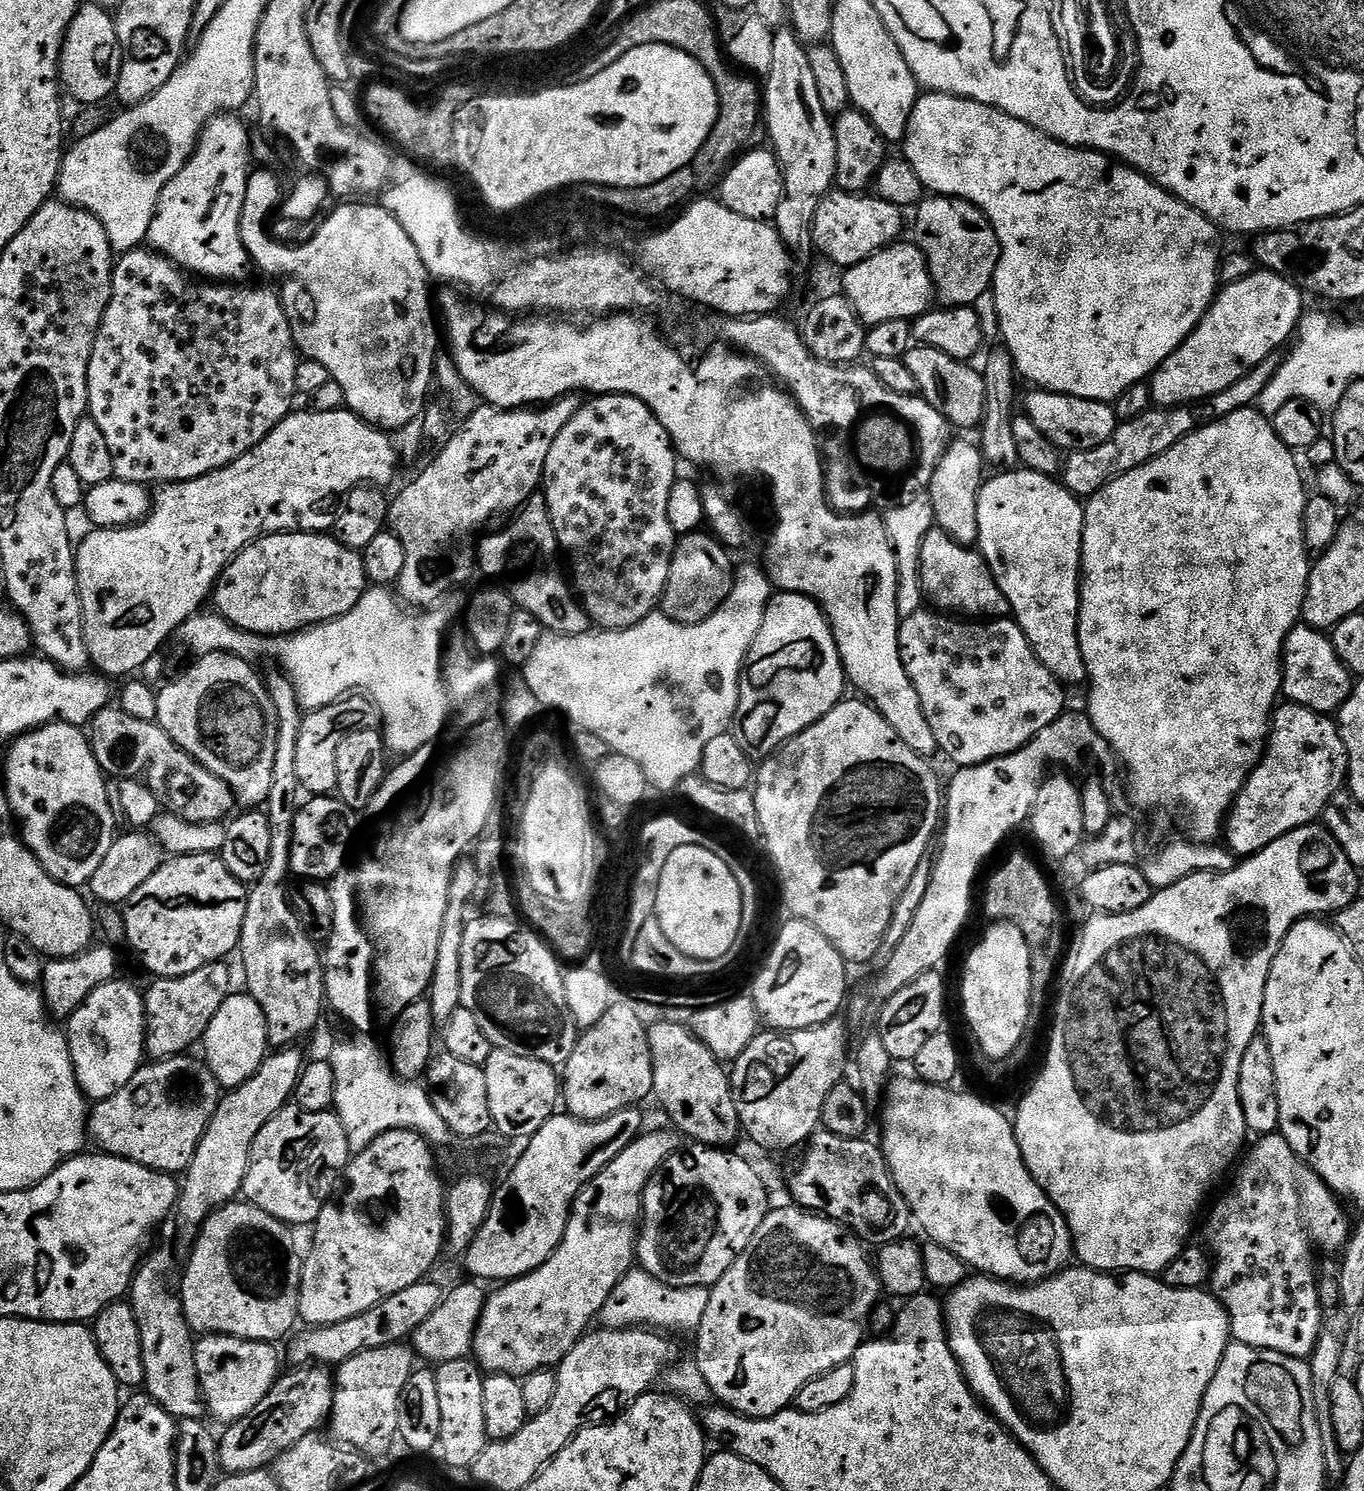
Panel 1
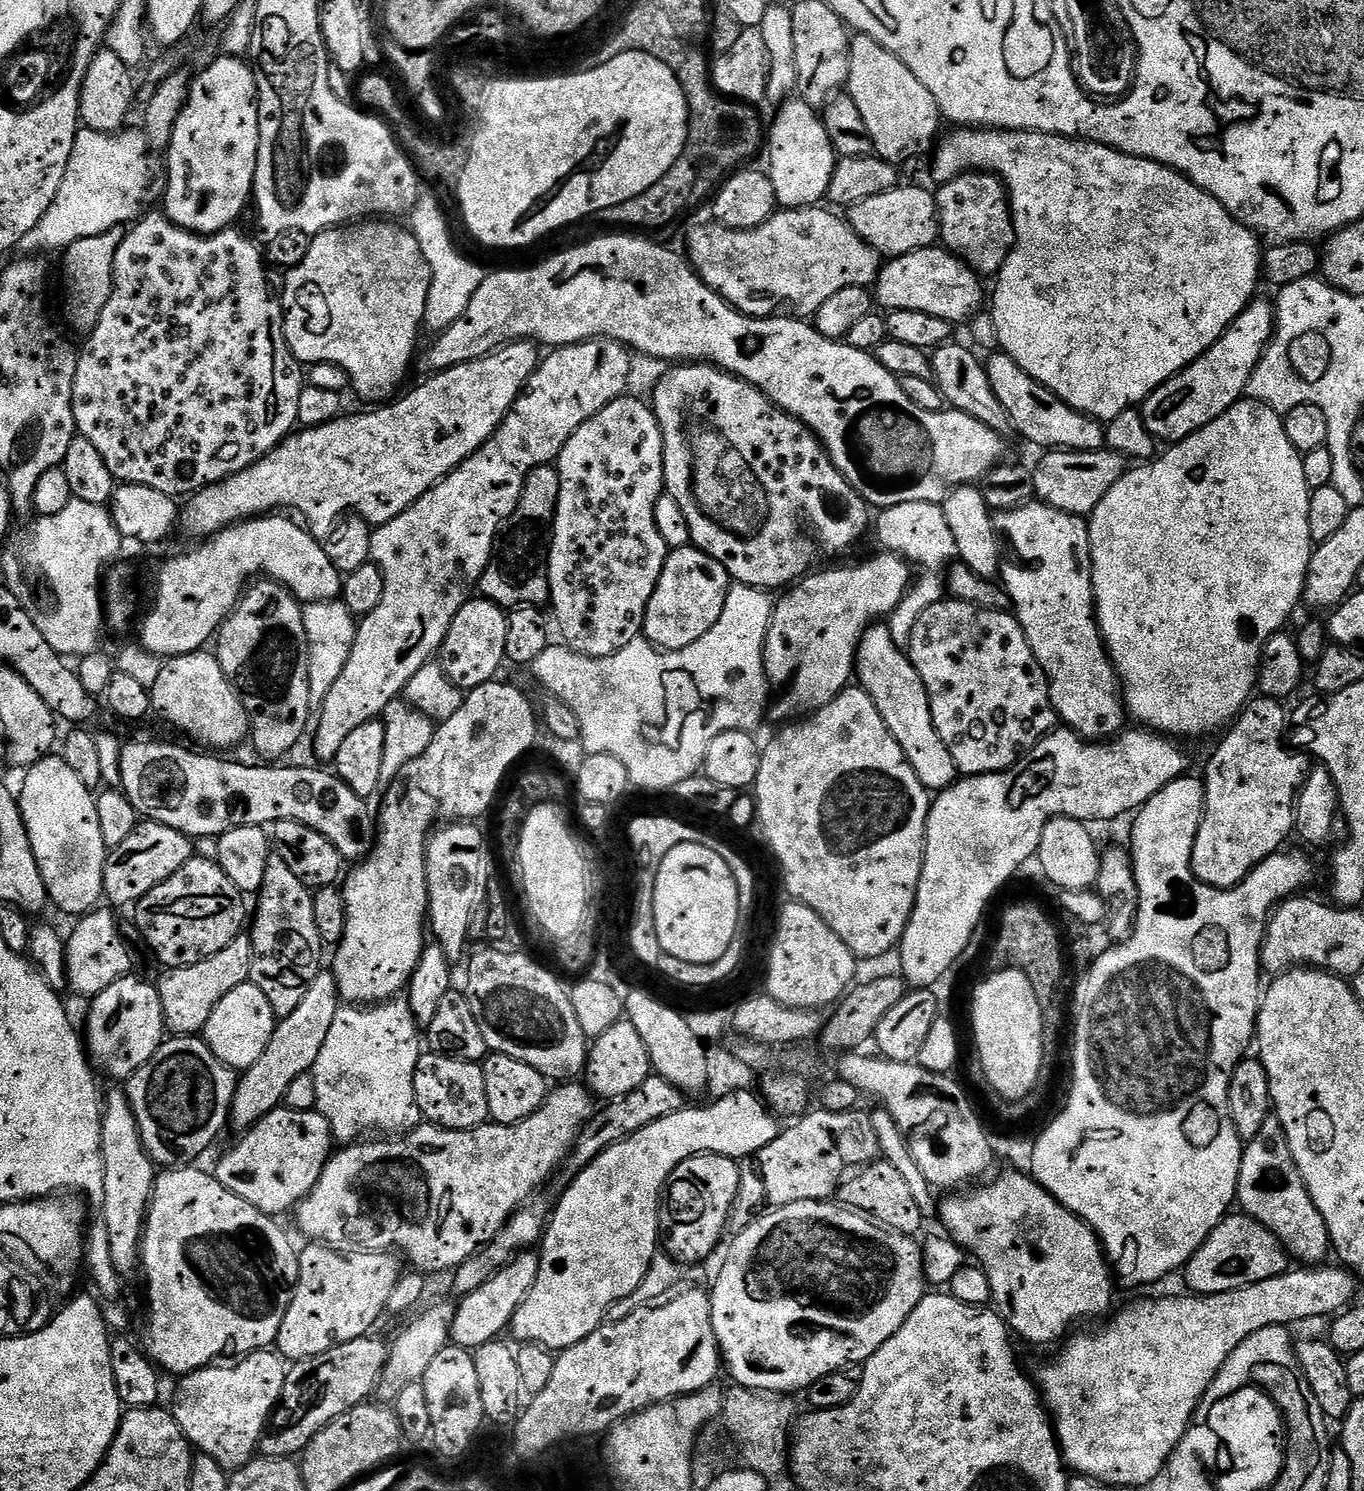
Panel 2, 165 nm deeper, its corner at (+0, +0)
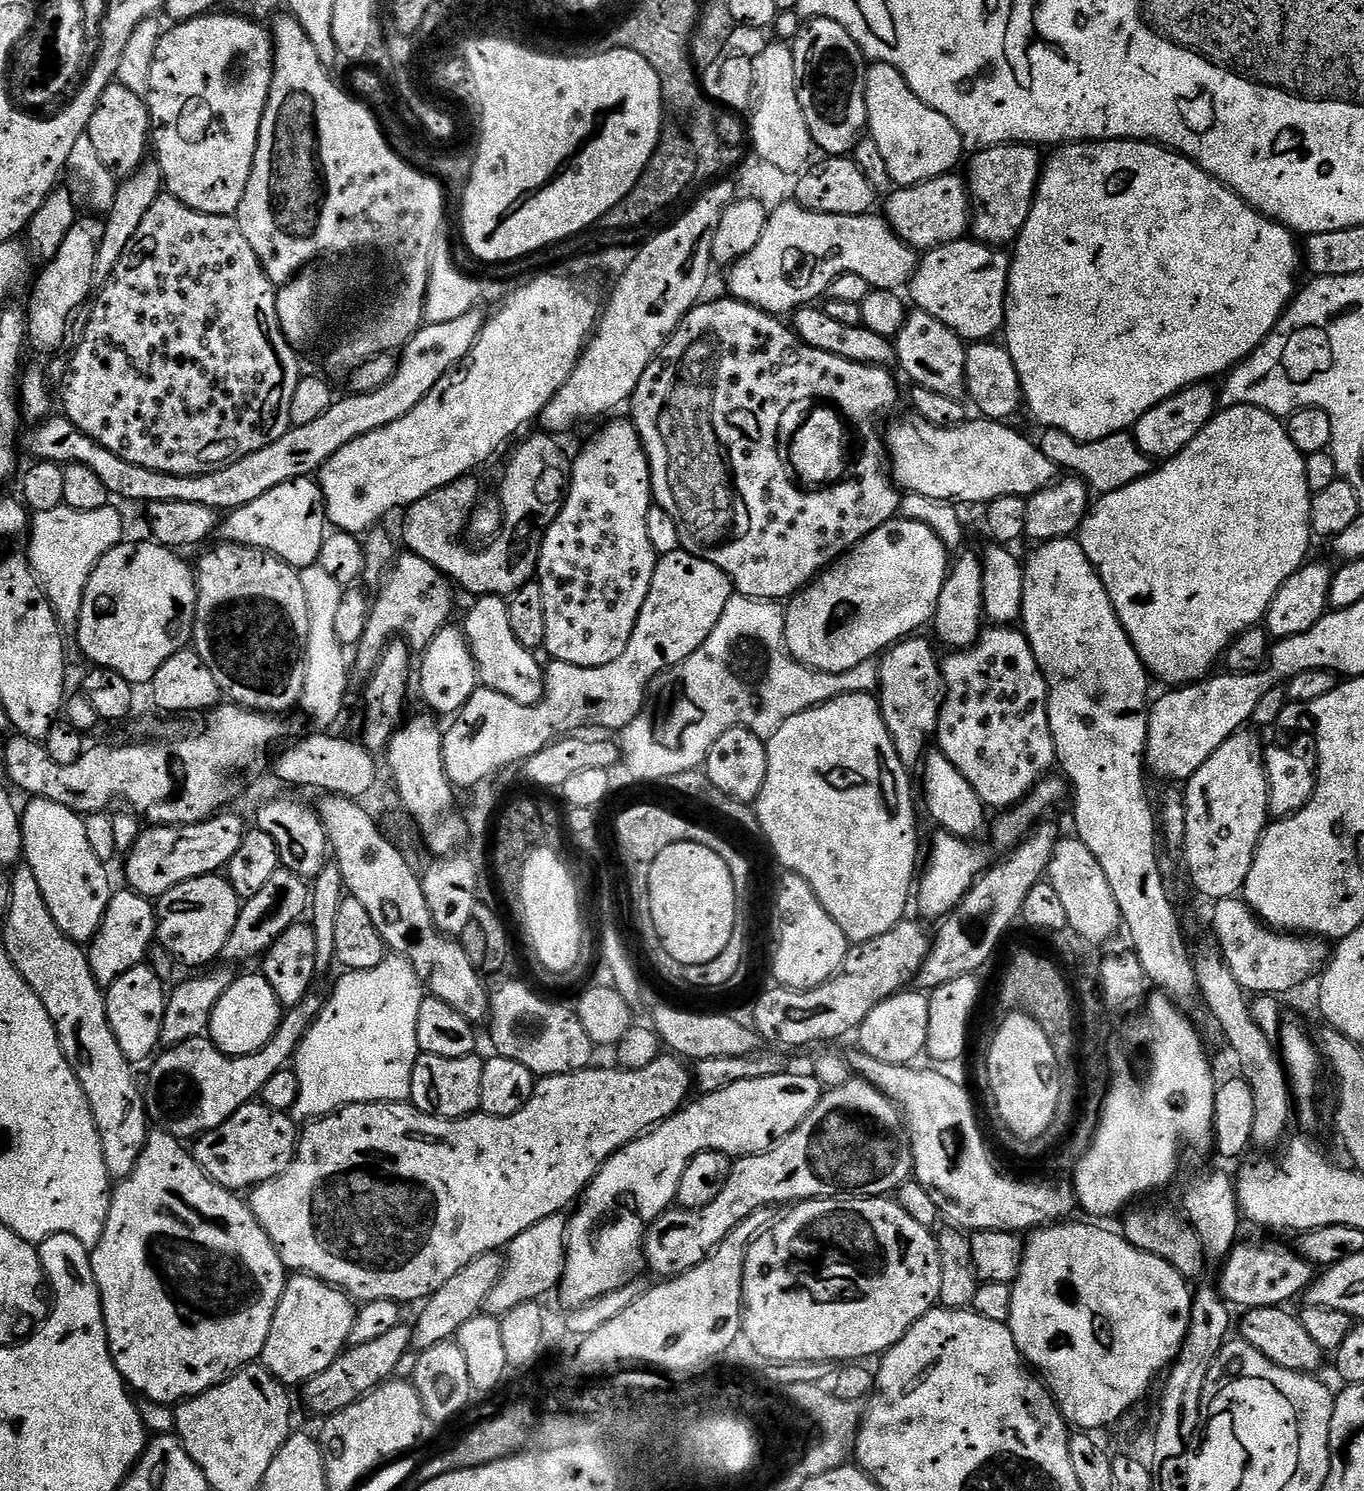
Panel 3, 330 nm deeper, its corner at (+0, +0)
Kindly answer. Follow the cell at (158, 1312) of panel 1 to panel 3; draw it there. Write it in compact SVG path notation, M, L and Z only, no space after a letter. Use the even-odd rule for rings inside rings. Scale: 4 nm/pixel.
M20 866L11 877L14 898L10 898L10 910L2 920L6 954L10 954L30 990L42 998L42 1006L46 1006L56 1027L62 1054L66 1054L90 1102L92 1117L102 1138L106 1170L117 1181L122 1181L138 1166L138 1158L148 1141L150 1121L144 1092L141 1085L140 1088L136 1085L132 1077L133 1065L129 1064L126 1054L122 1054L118 1038L114 1038L106 1010L106 992L90 970L87 951L54 922L50 906L46 906L46 898L42 898L38 878L34 878L34 870Z

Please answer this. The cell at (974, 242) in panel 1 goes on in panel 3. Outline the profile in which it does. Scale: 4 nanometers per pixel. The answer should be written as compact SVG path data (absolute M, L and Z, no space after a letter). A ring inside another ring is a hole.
M999 144L993 148L982 148L973 151L967 157L967 160L969 160L966 183L968 185L968 196L972 199L971 239L978 240L981 244L989 246L1015 245L1032 209L1032 199L1036 196L1036 187L1040 185L1042 156L1039 156L1036 152L1039 151L1030 144Z

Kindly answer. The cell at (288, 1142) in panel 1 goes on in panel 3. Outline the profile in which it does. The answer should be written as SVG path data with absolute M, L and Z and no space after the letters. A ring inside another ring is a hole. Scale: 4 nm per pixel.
M253 1102L242 1106L222 1126L203 1133L195 1141L194 1155L200 1164L200 1169L208 1175L211 1180L229 1190L240 1190L245 1188L251 1190L258 1184L265 1184L274 1178L281 1176L287 1170L296 1157L296 1145L298 1143L298 1124L291 1115L268 1108L263 1102Z

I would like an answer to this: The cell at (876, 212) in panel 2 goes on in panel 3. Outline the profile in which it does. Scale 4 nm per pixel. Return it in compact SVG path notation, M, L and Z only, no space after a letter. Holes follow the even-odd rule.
M949 174L927 180L921 184L914 184L910 188L897 187L883 201L882 215L889 228L910 248L927 250L949 244L955 240L963 240L969 235L972 222L972 199L968 196L968 185L963 175Z

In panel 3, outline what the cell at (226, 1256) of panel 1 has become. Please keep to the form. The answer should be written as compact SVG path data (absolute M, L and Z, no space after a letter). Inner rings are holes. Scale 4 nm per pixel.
M163 1130L149 1131L146 1146L138 1158L138 1166L134 1166L134 1170L131 1174L115 1185L112 1193L112 1205L108 1211L108 1221L104 1227L104 1233L100 1240L95 1241L94 1247L91 1249L92 1269L94 1270L94 1278L98 1282L100 1301L102 1302L102 1310L104 1311L104 1325L106 1326L108 1345L110 1346L110 1354L112 1355L114 1366L120 1371L120 1376L124 1379L125 1385L127 1385L133 1393L141 1392L139 1395L143 1397L143 1399L153 1400L159 1404L166 1404L169 1406L179 1405L181 1402L190 1399L191 1396L197 1396L206 1390L210 1390L214 1386L218 1386L222 1382L226 1382L235 1372L241 1372L243 1368L249 1367L253 1362L260 1360L262 1350L266 1346L266 1338L270 1335L270 1322L274 1322L274 1310L278 1310L278 1302L282 1298L284 1285L286 1283L286 1269L282 1262L282 1258L278 1254L278 1250L275 1246L272 1245L272 1240L266 1234L266 1230L262 1230L262 1226L254 1218L251 1207L249 1207L245 1201L243 1204L243 1202L236 1197L239 1195L233 1194L229 1189L223 1188L222 1185L216 1183L215 1180L211 1180L211 1178L200 1169L200 1164L196 1161L195 1155L193 1155L189 1149L187 1152L184 1148L187 1147L185 1147L181 1140L177 1136L170 1135L169 1132Z

